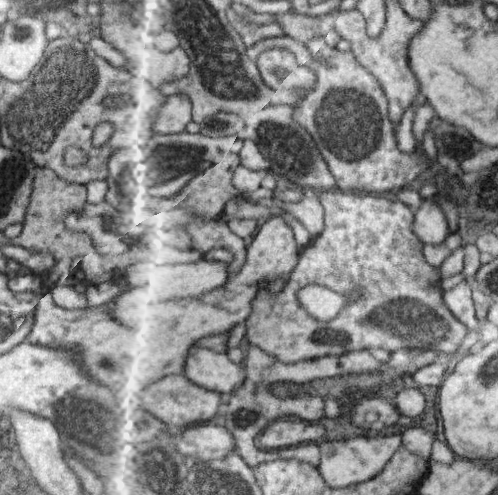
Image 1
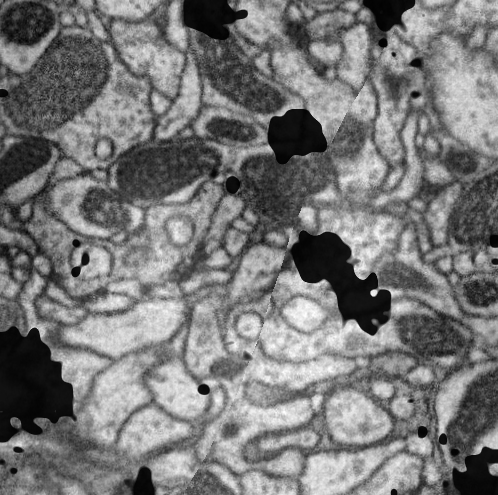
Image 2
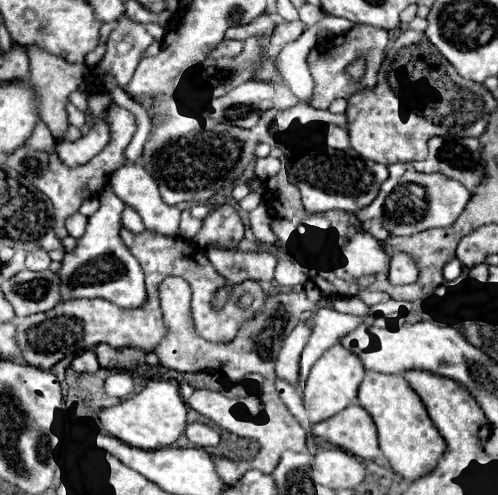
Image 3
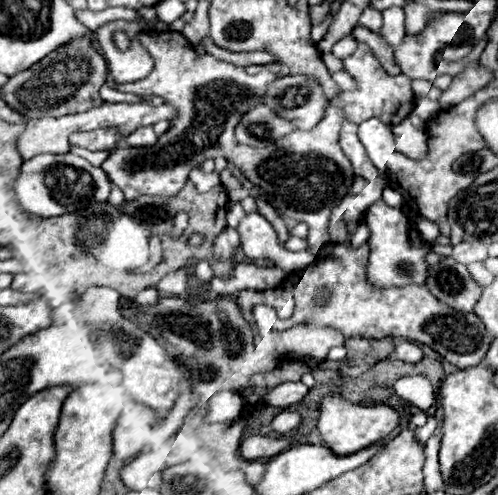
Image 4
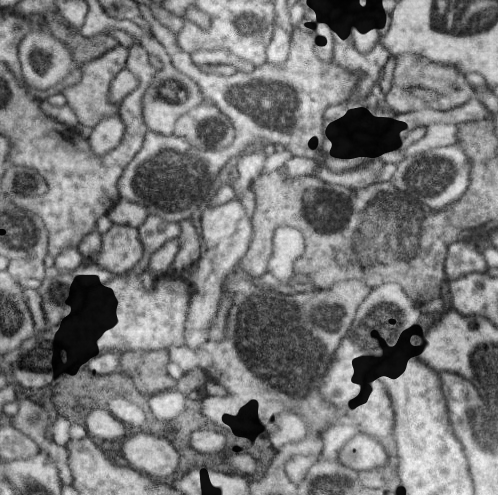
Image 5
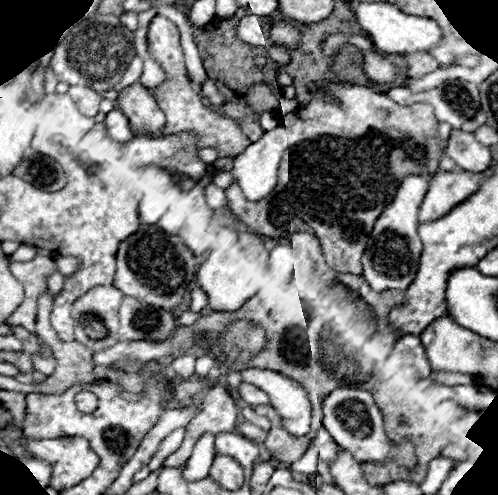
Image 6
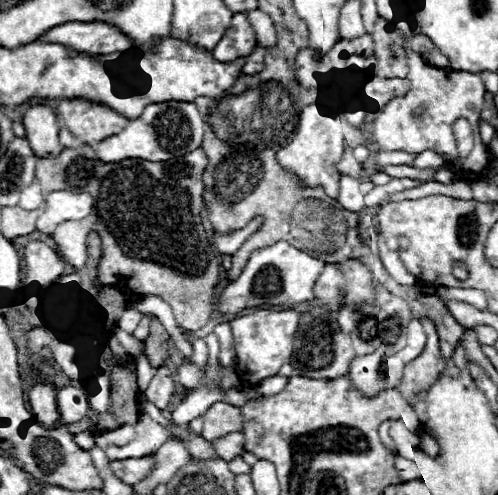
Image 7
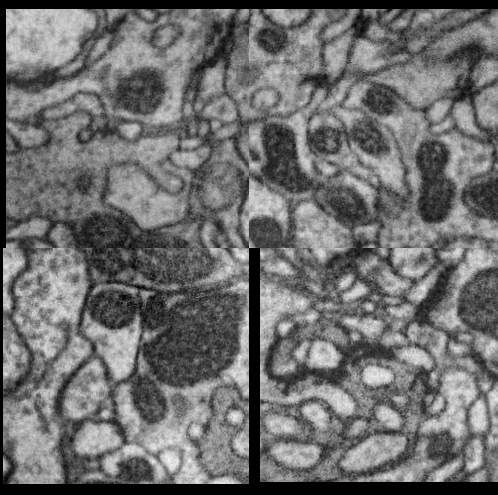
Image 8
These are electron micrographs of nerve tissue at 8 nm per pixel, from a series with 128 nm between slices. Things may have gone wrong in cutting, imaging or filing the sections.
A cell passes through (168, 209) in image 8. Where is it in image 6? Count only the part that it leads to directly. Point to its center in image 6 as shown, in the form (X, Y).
(290, 399)

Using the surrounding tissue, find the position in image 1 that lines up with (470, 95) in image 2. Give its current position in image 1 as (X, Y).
(477, 85)

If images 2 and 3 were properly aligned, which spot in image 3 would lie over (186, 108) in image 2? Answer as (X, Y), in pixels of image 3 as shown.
(308, 112)

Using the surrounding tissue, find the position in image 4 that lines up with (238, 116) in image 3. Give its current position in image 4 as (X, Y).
(246, 133)

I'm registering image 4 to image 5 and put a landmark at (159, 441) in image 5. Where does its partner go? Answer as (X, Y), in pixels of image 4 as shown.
(341, 423)

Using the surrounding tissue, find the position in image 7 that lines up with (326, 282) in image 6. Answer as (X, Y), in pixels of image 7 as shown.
(231, 161)

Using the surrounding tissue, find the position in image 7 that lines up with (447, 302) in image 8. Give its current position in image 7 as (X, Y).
(192, 453)

